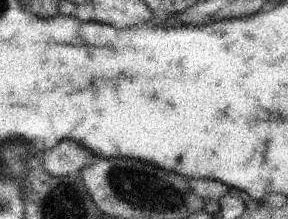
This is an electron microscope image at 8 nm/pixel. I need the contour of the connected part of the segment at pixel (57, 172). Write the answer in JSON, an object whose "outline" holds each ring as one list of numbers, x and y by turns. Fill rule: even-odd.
{"outline":[[64,139,44,153,44,170,56,177,79,174,90,163,90,159,90,149,72,139]]}

